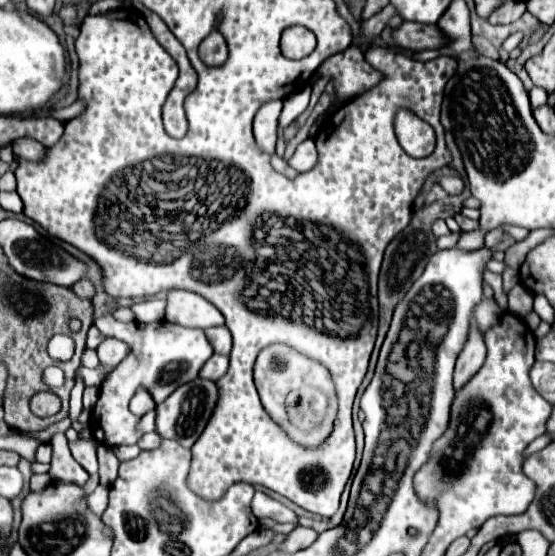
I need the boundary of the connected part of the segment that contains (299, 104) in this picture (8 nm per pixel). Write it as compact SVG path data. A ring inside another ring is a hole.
M305 86L301 92L297 94L291 94L283 100L283 112L281 112L281 118L279 118L279 126L285 128L289 126L309 104L309 94L311 94L311 86Z

